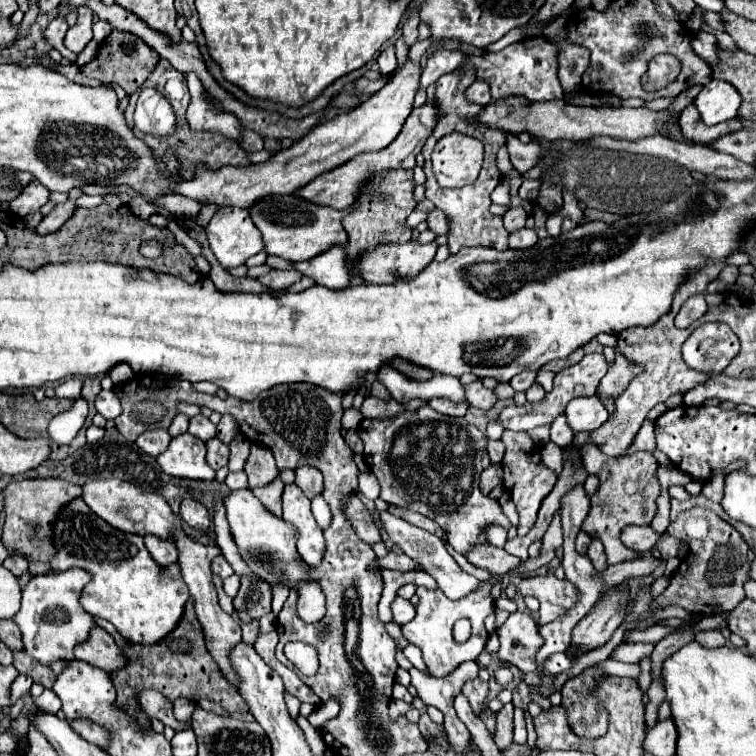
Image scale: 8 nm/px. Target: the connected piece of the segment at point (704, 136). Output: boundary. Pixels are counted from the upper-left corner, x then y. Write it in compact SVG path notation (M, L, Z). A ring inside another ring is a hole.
M690 103L682 113L680 113L680 129L684 133L684 137L692 143L700 143L700 145L706 145L706 143L712 143L714 139L718 139L720 135L726 135L726 133L734 133L738 129L742 129L740 121L738 119L732 119L732 121L726 121L726 123L718 123L718 125L706 125L702 119L700 119L700 113L696 109L694 103Z

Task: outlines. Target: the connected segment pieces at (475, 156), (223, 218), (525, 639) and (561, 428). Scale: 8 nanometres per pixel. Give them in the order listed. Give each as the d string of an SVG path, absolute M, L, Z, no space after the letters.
M448 133L431 155L432 171L442 187L470 185L482 167L484 145L464 133Z
M222 207L206 227L208 243L222 267L244 265L264 245L246 209Z
M512 613L504 621L504 625L496 629L496 635L500 639L500 649L496 651L496 655L502 661L510 661L522 673L536 669L534 653L542 645L542 637L538 635L536 621L528 613Z
M564 415L556 417L554 423L552 423L552 429L550 429L550 439L558 445L558 447L566 447L574 437L574 431L570 429L568 421Z

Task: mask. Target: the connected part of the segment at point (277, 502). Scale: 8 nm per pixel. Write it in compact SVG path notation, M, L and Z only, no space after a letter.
M278 477L270 485L252 489L252 493L254 497L258 497L258 501L262 501L262 505L266 505L266 509L270 509L270 513L276 513L276 517L282 517L282 489L284 489L284 483Z

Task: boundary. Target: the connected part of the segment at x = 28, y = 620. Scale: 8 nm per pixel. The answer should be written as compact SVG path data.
M68 569L62 573L54 571L50 575L36 575L22 589L22 607L12 619L22 631L22 643L26 653L42 665L50 665L58 659L74 659L74 645L86 641L94 621L82 609L78 597L88 581L90 575L84 569Z

